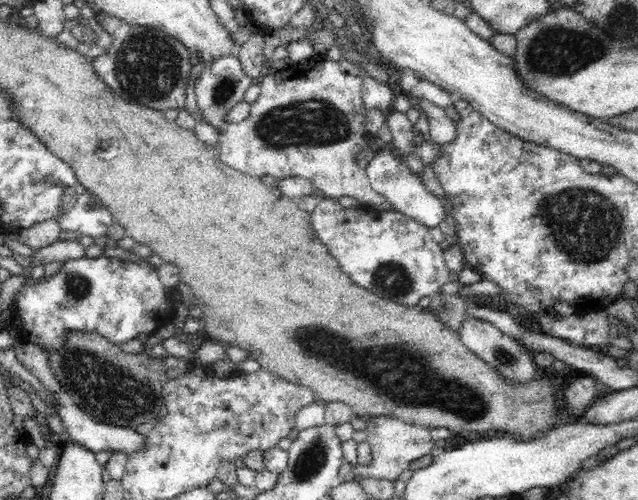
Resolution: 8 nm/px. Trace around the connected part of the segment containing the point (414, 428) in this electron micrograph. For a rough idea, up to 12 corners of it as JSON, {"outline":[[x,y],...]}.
{"outline":[[396,417],[366,421],[371,463],[355,478],[395,482],[430,455],[430,429]]}

